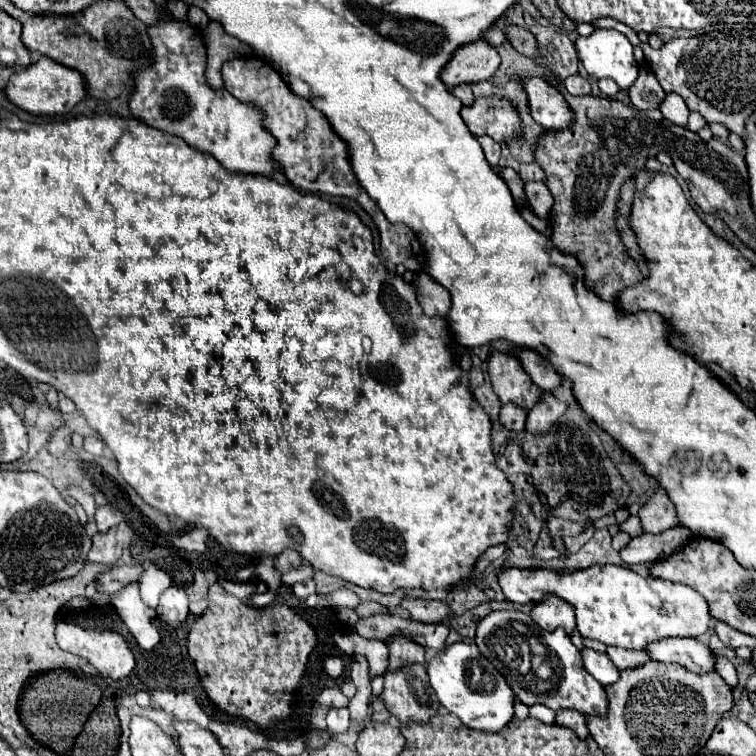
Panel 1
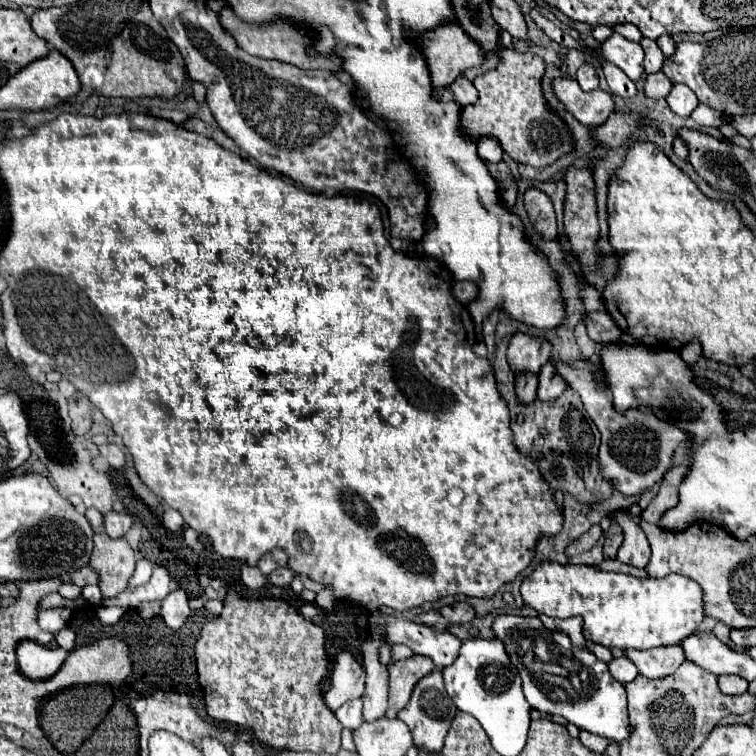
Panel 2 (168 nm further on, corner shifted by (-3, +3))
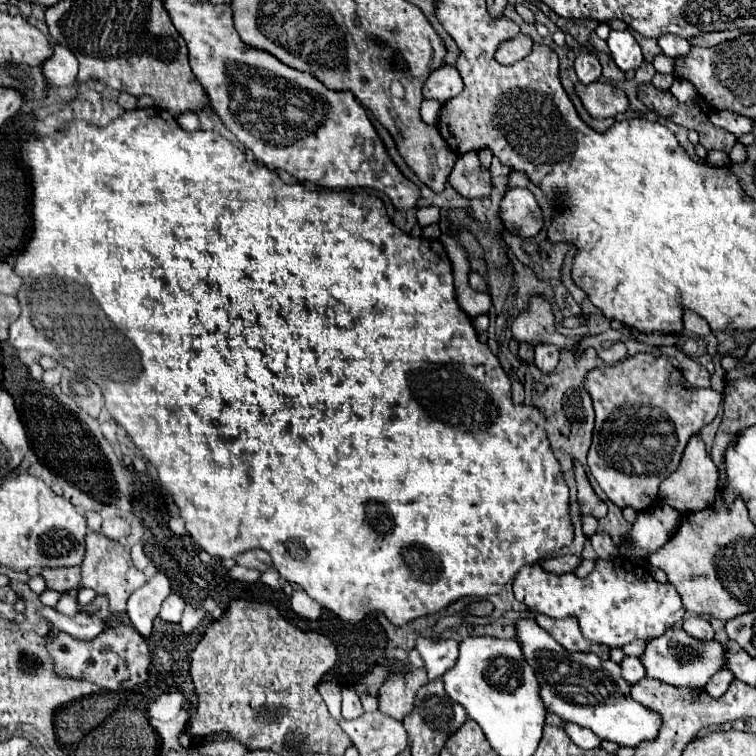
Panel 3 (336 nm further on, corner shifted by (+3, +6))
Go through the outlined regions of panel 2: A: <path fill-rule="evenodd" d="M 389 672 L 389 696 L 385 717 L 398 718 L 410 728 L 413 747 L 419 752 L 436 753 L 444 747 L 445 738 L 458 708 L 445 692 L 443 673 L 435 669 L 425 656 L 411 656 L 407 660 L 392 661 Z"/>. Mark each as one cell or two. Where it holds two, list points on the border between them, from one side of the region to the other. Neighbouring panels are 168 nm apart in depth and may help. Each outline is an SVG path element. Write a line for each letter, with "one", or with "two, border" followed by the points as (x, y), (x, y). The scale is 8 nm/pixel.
A: two, border (435, 669), (425, 675), (414, 686), (407, 703), (397, 716)

